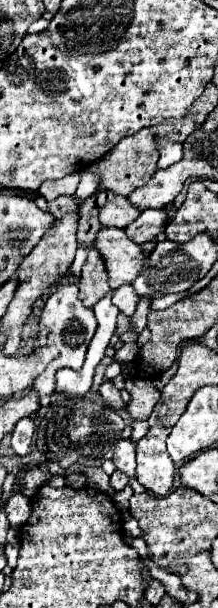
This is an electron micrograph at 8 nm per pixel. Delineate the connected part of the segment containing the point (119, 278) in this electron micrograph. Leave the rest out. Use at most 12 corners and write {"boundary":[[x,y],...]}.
{"boundary":[[117,227],[93,247],[105,255],[113,289],[133,283],[147,263],[143,247]]}

